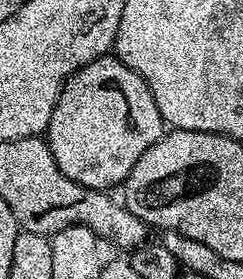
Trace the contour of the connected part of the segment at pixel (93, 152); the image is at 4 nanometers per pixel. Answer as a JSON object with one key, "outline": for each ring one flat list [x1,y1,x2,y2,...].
{"outline":[[105,56,86,64,68,77,68,83,54,104,46,141,54,156,54,164,58,164,66,177,91,190,108,192,113,189,111,186,119,187,128,179,134,164,138,164,138,156,142,156,142,152,146,152,146,148,150,148,150,144,154,144,165,133,165,120,158,112,158,104,154,104,154,96,146,80,142,80,138,72,134,72,119,58]]}

